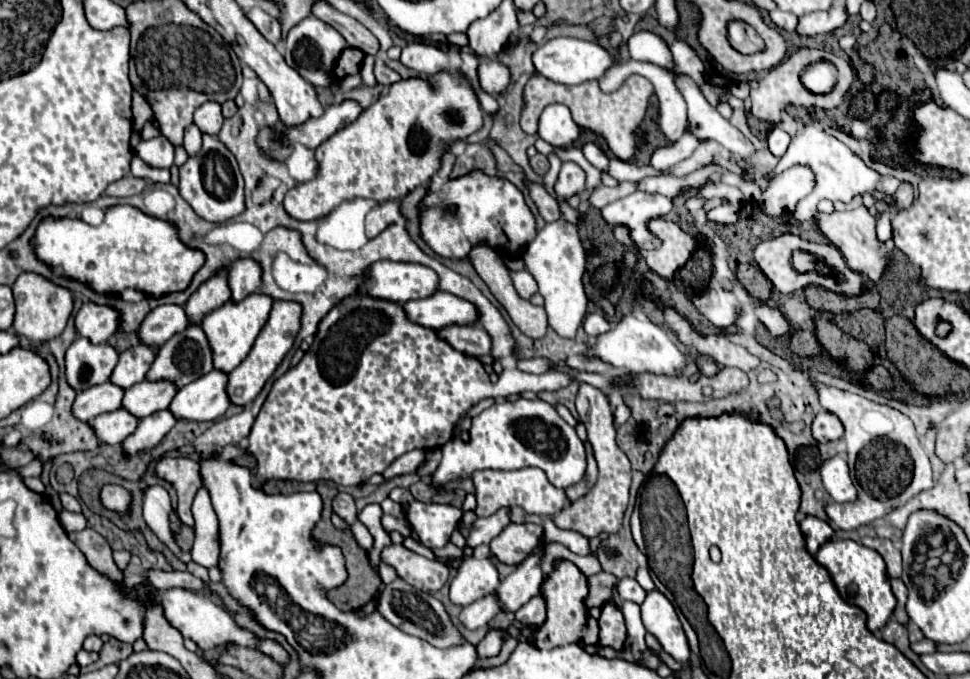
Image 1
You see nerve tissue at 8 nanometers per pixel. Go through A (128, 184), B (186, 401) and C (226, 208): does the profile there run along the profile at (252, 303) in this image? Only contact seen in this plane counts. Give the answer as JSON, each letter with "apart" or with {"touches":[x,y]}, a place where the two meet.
{"A":"apart","B":{"touches":[221,370]},"C":"apart"}

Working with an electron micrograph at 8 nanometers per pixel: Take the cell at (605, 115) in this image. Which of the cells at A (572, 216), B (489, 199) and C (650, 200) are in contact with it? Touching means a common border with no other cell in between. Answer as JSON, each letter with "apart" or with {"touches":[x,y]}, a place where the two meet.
{"A":"apart","B":"apart","C":"apart"}

